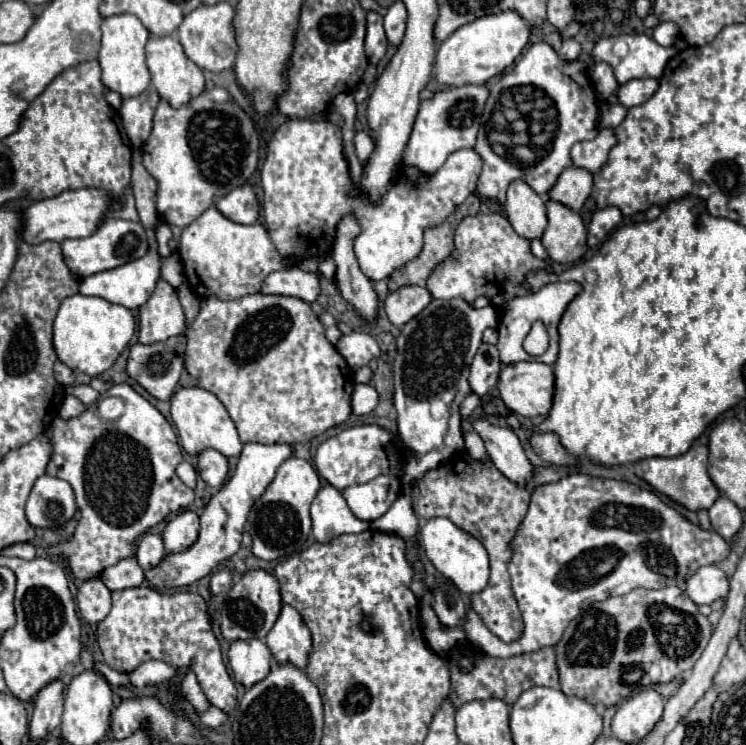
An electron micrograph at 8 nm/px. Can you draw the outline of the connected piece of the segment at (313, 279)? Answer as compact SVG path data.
M292 267L288 271L270 273L264 279L264 285L260 291L270 295L290 295L312 303L320 295L320 283L316 273L308 273L308 271L302 271L300 267Z

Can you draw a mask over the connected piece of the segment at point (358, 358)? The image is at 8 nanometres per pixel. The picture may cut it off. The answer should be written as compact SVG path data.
M350 333L350 335L344 335L336 349L346 357L346 363L350 365L352 371L358 371L360 367L368 365L368 361L372 358L379 358L387 360L387 354L383 353L378 343L366 335L366 333Z

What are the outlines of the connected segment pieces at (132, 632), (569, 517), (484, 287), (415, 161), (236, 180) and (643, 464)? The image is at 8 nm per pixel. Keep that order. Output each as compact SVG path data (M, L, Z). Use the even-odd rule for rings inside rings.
M146 585L134 587L134 589L114 591L112 593L112 609L110 609L108 617L98 623L98 645L102 649L104 663L116 671L130 673L132 669L136 669L136 665L150 661L150 659L158 659L158 661L172 665L174 669L192 671L196 675L206 699L210 701L210 705L222 709L224 713L230 713L238 703L234 681L226 673L220 645L216 641L216 635L212 631L212 625L210 625L210 619L206 613L206 601L198 593L174 591L168 595L168 593L160 593L160 591L146 587Z
M584 473L562 477L558 483L548 483L532 493L528 515L524 517L512 541L512 561L508 565L512 575L512 589L522 611L524 635L514 643L504 643L480 623L478 615L468 609L464 631L468 641L490 657L514 657L520 653L554 647L568 623L590 603L604 601L610 595L624 595L636 587L662 589L666 585L684 587L686 579L702 565L712 565L728 557L728 543L714 531L704 531L692 525L678 511L664 505L658 495L640 489L626 481L596 479Z
M476 213L472 217L464 217L456 227L454 249L430 273L426 289L434 299L460 297L468 303L474 303L474 299L482 295L496 309L506 309L512 297L532 293L524 285L524 279L526 273L540 271L540 269L552 273L552 267L546 261L532 255L530 239L520 237L502 213Z
M462 85L450 87L446 91L436 93L432 99L422 101L410 141L402 157L402 167L406 169L414 167L422 175L434 175L444 165L450 153L464 147L474 147L486 99L488 99L486 85Z
M212 87L204 89L198 97L194 97L180 109L174 109L168 105L168 101L160 99L154 115L152 133L144 145L142 157L146 171L158 183L156 209L160 221L186 227L208 207L212 207L220 197L228 195L236 187L242 187L254 175L260 161L260 137L252 117L230 97L230 93L224 87Z
M692 445L684 455L678 457L650 457L634 463L634 473L652 485L658 493L666 495L670 501L698 513L700 509L710 509L720 497L720 491L708 477L708 447Z

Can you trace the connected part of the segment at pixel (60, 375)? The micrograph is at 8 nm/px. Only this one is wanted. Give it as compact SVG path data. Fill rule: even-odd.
M56 361L54 363L54 377L56 377L56 381L60 383L60 385L74 385L74 371L68 367L68 365L64 365L62 361Z

